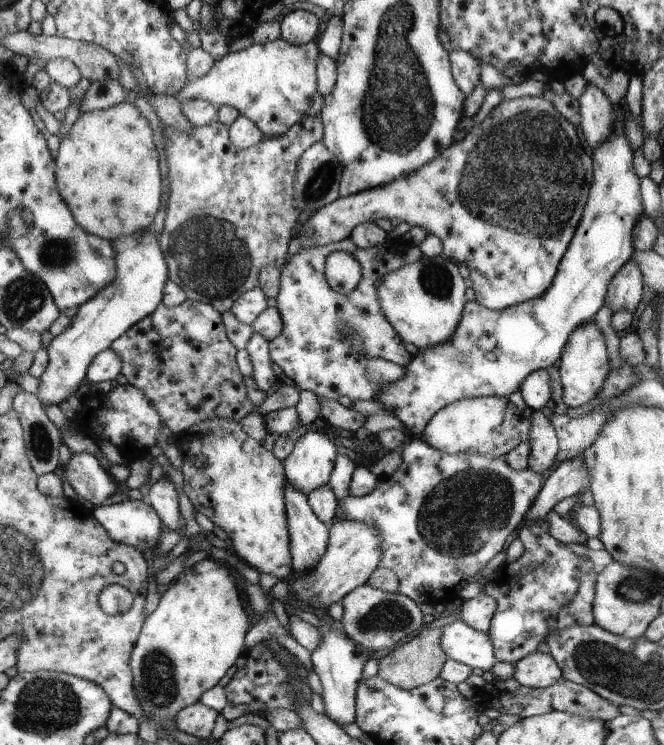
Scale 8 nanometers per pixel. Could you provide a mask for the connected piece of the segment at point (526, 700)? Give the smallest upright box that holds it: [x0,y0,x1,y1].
[473,676,621,722]

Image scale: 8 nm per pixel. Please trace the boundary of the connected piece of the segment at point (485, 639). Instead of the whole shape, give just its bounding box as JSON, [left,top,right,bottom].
[440,619,497,670]

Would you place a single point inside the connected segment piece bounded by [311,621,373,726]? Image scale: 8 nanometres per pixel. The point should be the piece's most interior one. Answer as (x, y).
(339, 661)

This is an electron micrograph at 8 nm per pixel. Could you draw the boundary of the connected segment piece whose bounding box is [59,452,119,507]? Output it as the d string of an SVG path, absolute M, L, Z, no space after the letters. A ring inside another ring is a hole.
M88 452L74 453L65 466L59 468L60 476L70 483L77 494L90 500L94 507L119 491L110 472L102 468L98 459Z

